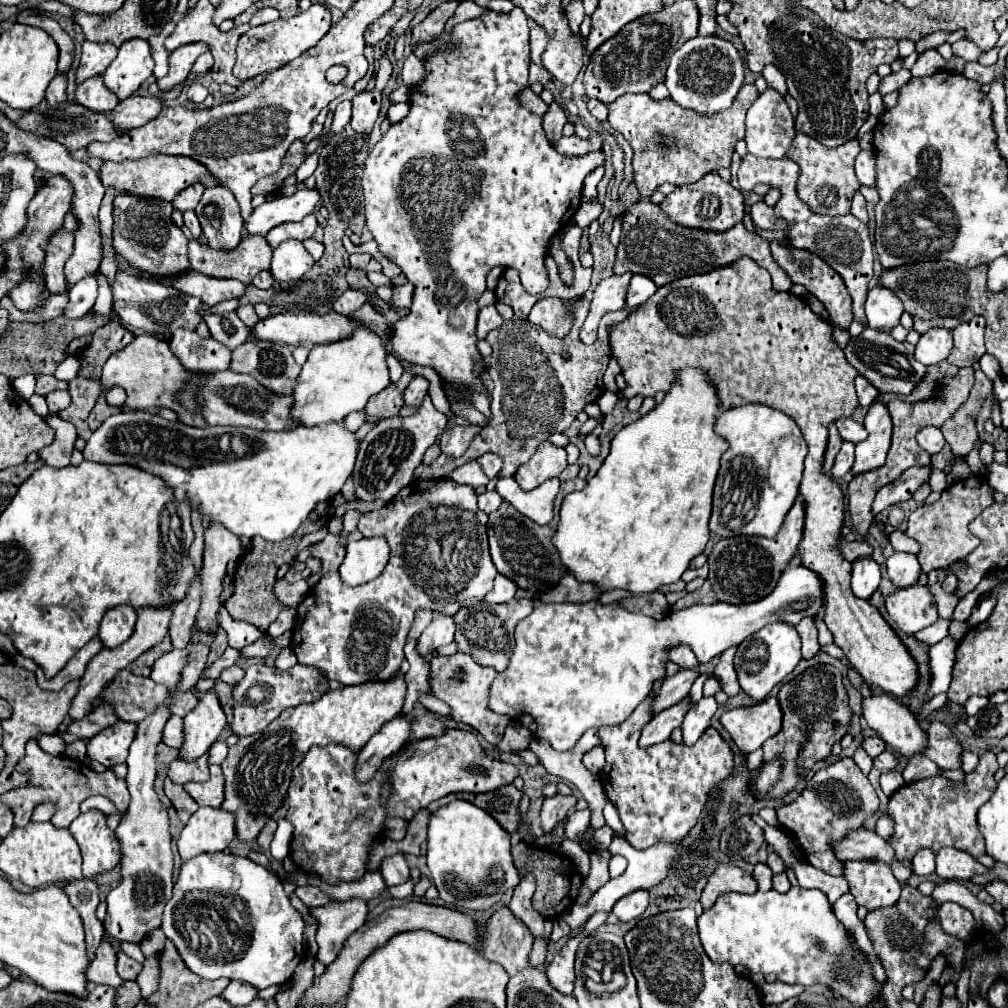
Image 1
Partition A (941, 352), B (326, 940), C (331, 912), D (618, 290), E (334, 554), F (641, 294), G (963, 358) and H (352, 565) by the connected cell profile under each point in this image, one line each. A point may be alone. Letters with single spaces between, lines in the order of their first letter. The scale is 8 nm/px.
A
B C
D
E
F
G
H

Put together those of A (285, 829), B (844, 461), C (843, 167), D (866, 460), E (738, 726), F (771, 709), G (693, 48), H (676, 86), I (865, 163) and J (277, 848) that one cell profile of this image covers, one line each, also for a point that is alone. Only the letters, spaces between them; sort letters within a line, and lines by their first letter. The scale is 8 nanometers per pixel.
A J
B
C
D
E F
G H
I

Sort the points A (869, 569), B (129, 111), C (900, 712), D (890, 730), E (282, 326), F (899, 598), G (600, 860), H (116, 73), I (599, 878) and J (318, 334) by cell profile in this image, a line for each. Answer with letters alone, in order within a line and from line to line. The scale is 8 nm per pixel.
A
B
C D
E J
F
G I
H

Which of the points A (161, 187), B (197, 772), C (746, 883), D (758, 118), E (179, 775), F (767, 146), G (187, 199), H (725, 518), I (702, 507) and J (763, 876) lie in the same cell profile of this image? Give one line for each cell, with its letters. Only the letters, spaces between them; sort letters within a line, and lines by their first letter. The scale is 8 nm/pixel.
A
B E
C
D F
G
H
I
J

